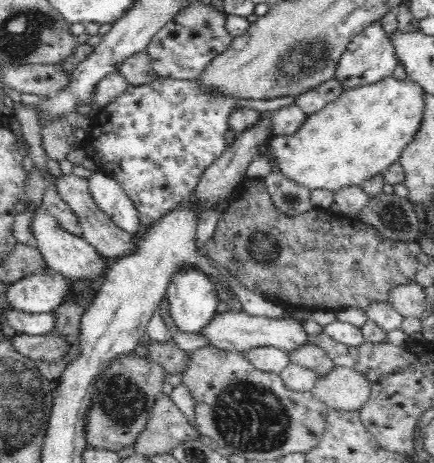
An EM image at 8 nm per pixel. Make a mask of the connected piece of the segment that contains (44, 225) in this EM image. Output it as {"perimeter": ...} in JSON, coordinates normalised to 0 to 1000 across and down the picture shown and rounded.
{"perimeter":[[[71,438],[71,451],[76,460],[76,477],[71,477],[71,508],[81,516],[76,533],[90,538],[99,564],[108,568],[113,581],[127,581],[136,585],[154,607],[182,607],[182,603],[205,603],[205,598],[233,598],[233,585],[237,585],[237,551],[228,551],[196,516],[187,512],[173,512],[168,503],[150,499],[136,477],[94,443],[76,443]]]}

